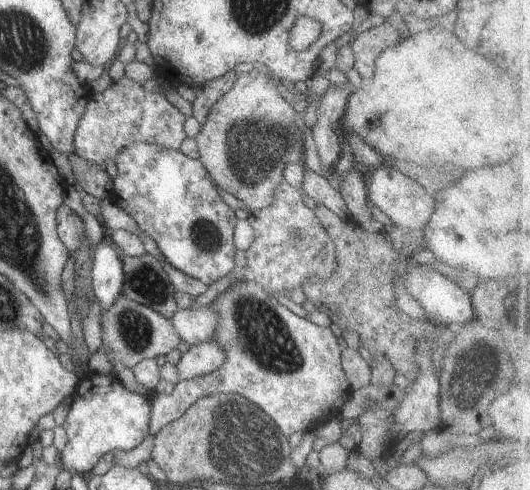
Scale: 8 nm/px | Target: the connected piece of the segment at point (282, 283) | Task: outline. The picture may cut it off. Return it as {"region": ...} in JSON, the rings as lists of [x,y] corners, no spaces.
{"region":[[[282,181],[274,191],[273,203],[263,213],[249,216],[255,239],[245,252],[247,270],[253,280],[270,293],[289,292],[302,288],[307,278],[319,277],[322,281],[337,269],[336,245],[321,225],[317,214],[305,206],[303,191]]]}

